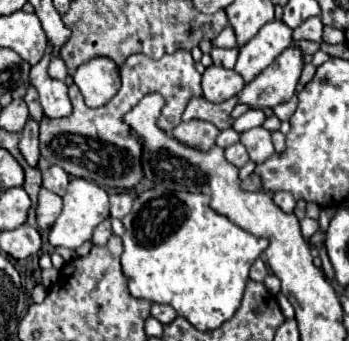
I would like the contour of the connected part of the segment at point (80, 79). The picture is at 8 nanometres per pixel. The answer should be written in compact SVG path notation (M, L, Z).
M96 56L74 72L74 82L80 88L86 106L104 106L120 88L120 66L108 56Z

